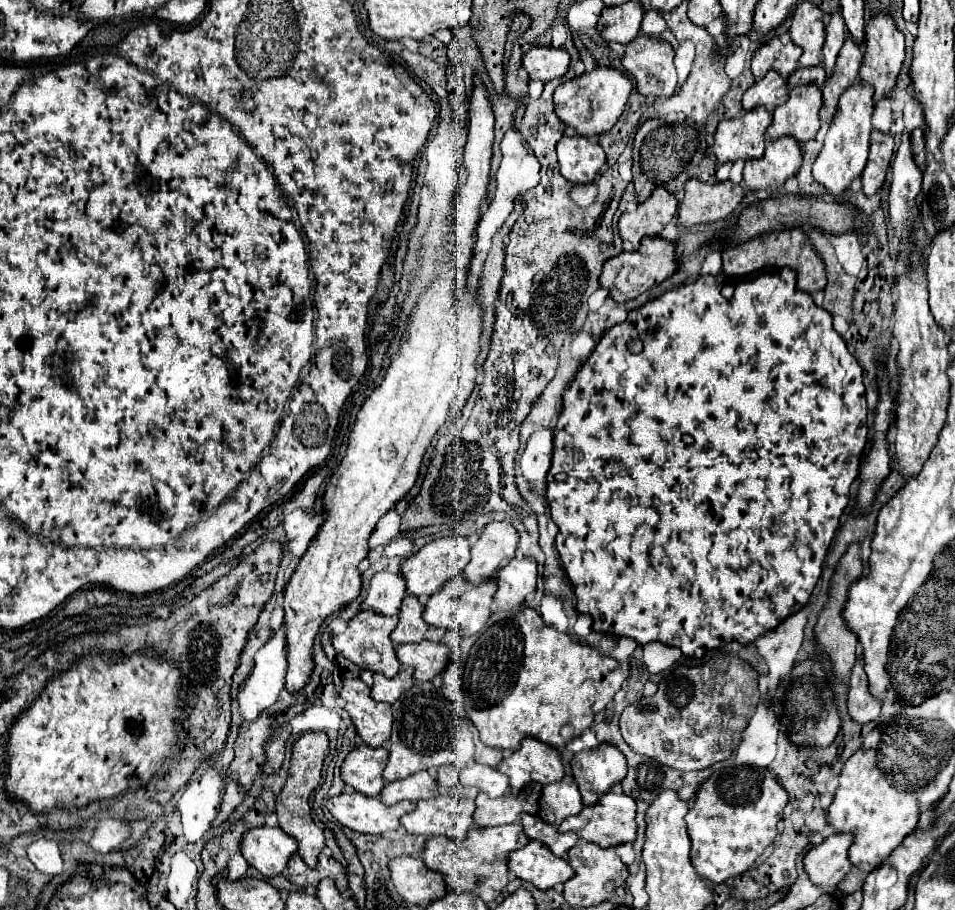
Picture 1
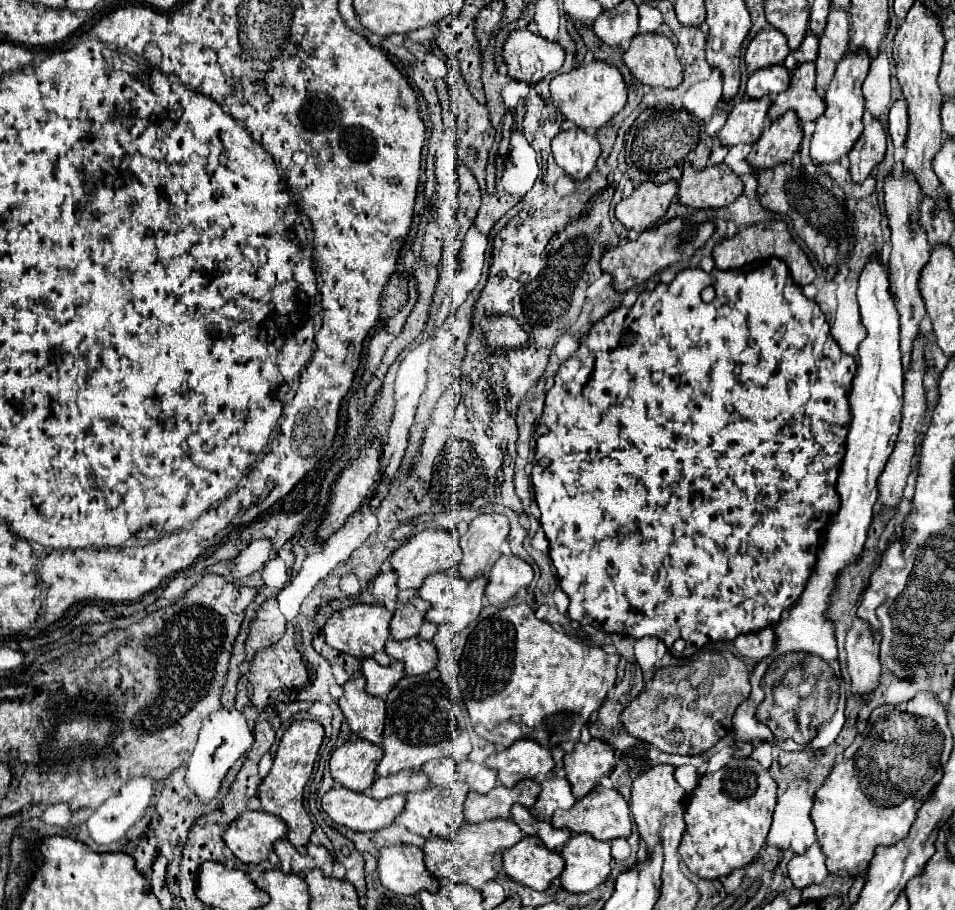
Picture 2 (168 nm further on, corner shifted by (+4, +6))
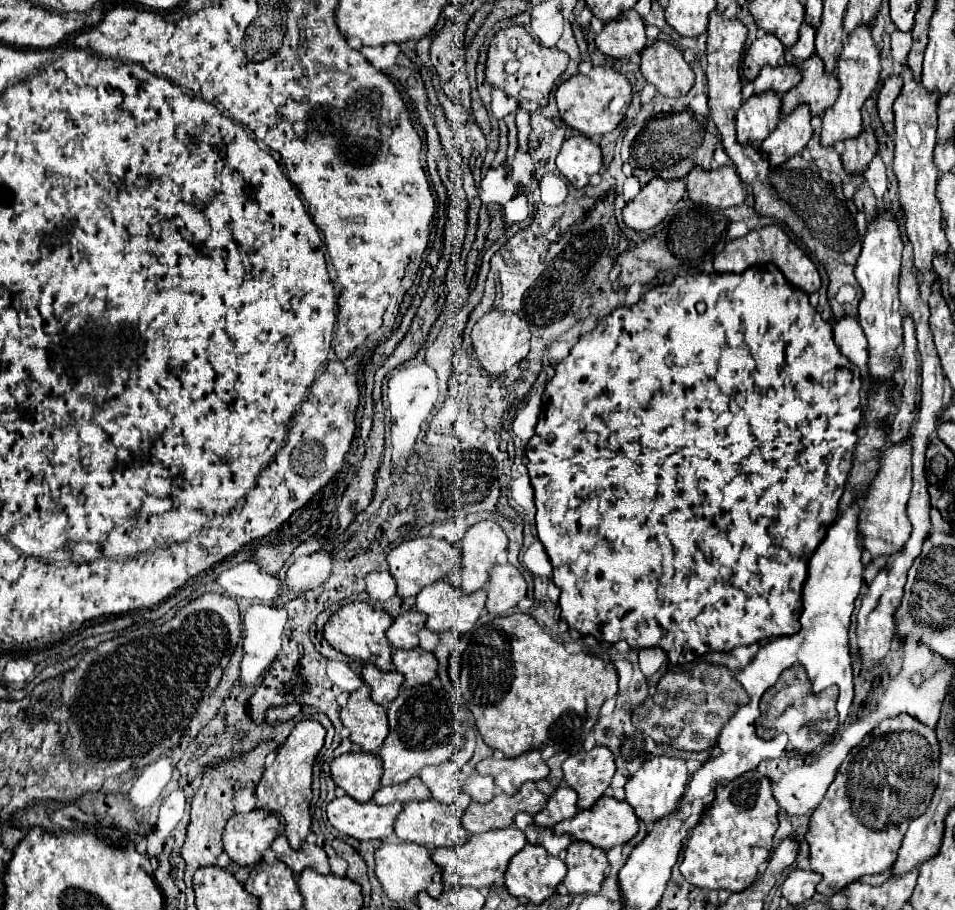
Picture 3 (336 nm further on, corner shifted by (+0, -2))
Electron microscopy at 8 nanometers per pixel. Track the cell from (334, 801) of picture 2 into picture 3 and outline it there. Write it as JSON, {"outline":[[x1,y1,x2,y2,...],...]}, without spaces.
{"outline":[[336,797,328,803,328,819,334,829,340,833,370,841,370,839,386,839,394,833,394,819,402,811,402,805,376,805,374,801,358,803,352,797]]}

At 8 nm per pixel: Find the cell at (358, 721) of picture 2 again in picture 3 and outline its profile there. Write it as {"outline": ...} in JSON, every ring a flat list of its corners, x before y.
{"outline":[[368,685,350,693,348,703,340,709,340,721,350,729,350,741,368,753,376,753,388,735,386,709,372,703]]}

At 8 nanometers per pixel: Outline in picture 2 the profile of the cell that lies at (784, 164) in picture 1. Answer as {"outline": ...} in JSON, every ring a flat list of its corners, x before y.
{"outline":[[788,111,788,115,782,115,780,119,776,119,776,123,770,123,764,135,760,135,756,143,752,143,752,151,748,153,746,163,756,171,788,163,798,151,800,141,802,141,800,123,796,123,796,115]]}

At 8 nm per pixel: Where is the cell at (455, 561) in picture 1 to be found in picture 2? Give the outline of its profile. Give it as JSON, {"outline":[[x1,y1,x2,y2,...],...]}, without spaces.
{"outline":[[424,529,414,537,410,537,400,549,396,549,390,557,390,563,398,575,398,589,418,589,428,575,456,569,460,563,460,557,462,557,462,547,454,531]]}

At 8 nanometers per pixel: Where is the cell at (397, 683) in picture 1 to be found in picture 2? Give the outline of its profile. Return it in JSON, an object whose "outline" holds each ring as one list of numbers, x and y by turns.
{"outline":[[364,659,362,673,366,677,366,691,370,695,388,695,392,687,402,679,402,663,394,661,388,667,378,665,374,659]]}

